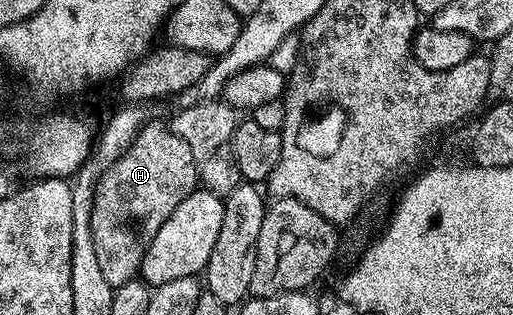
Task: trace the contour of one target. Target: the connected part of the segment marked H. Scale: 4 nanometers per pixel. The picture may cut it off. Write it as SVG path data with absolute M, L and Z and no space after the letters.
M157 121L146 122L123 156L103 172L94 187L91 240L95 240L99 269L113 287L140 275L143 256L155 240L155 232L199 186L199 163L191 156L191 148L166 123L164 126Z

